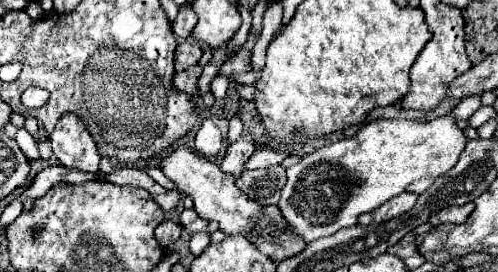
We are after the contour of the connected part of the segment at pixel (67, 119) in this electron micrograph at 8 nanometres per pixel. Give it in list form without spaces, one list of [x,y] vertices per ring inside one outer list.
[[[65,113],[63,119],[57,121],[53,133],[49,135],[49,141],[61,165],[89,173],[99,171],[101,155],[97,151],[97,143],[85,123],[75,113]]]

